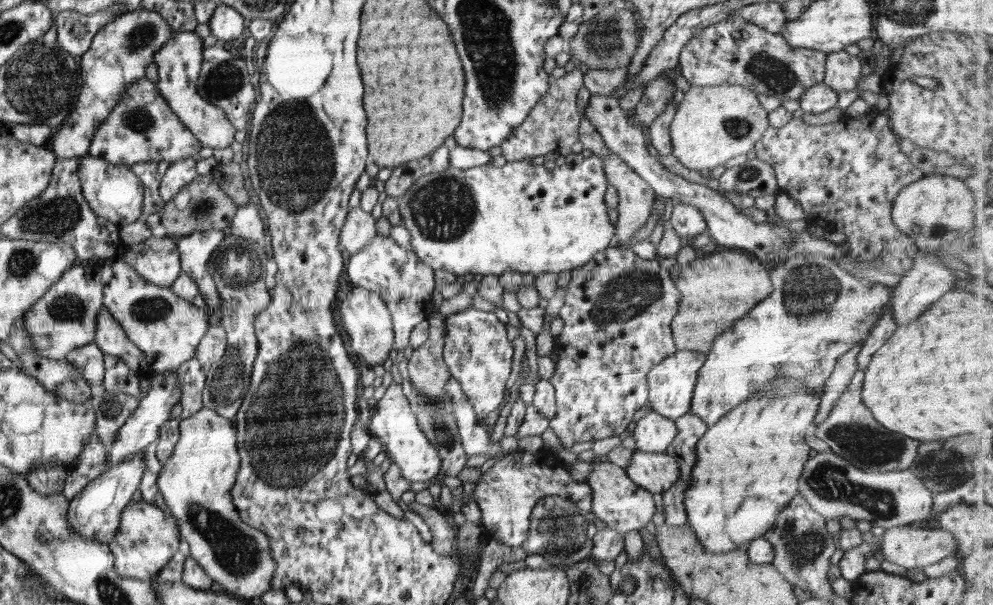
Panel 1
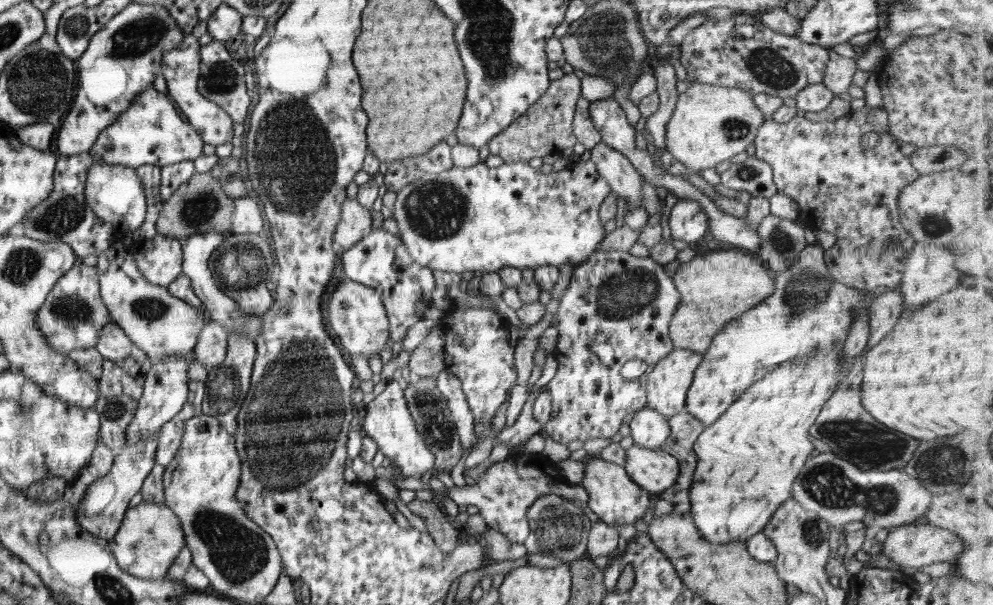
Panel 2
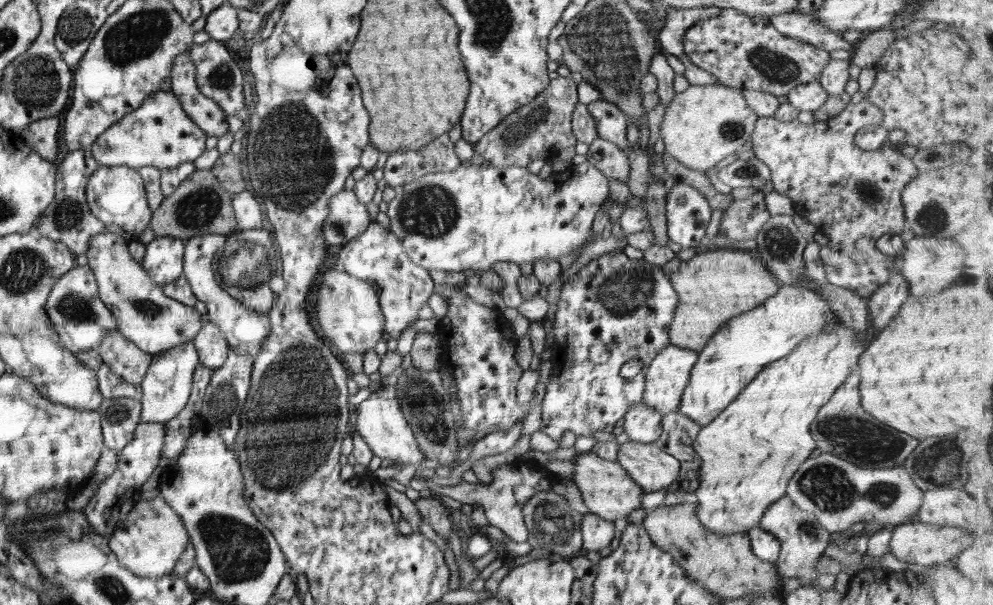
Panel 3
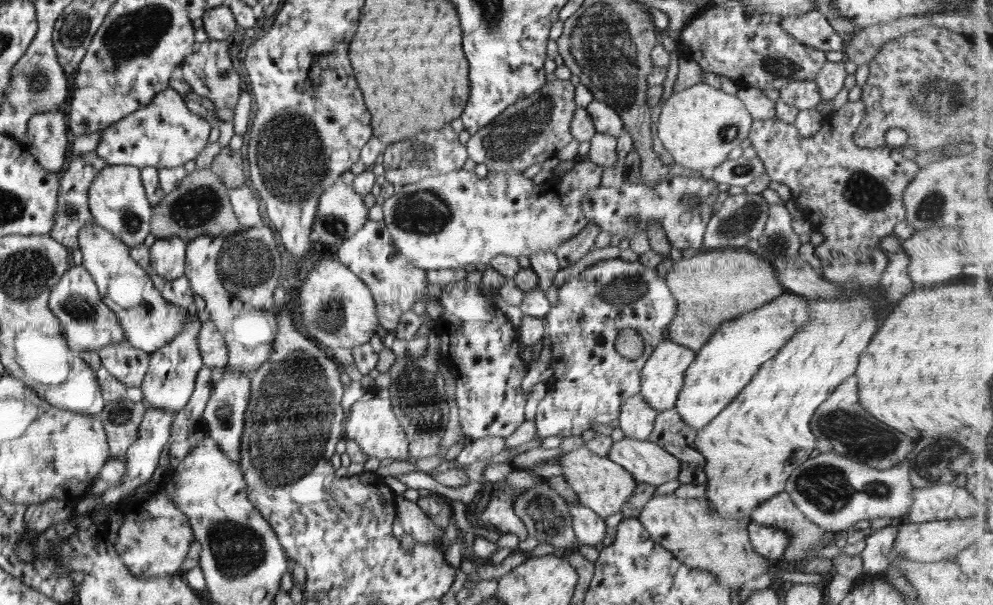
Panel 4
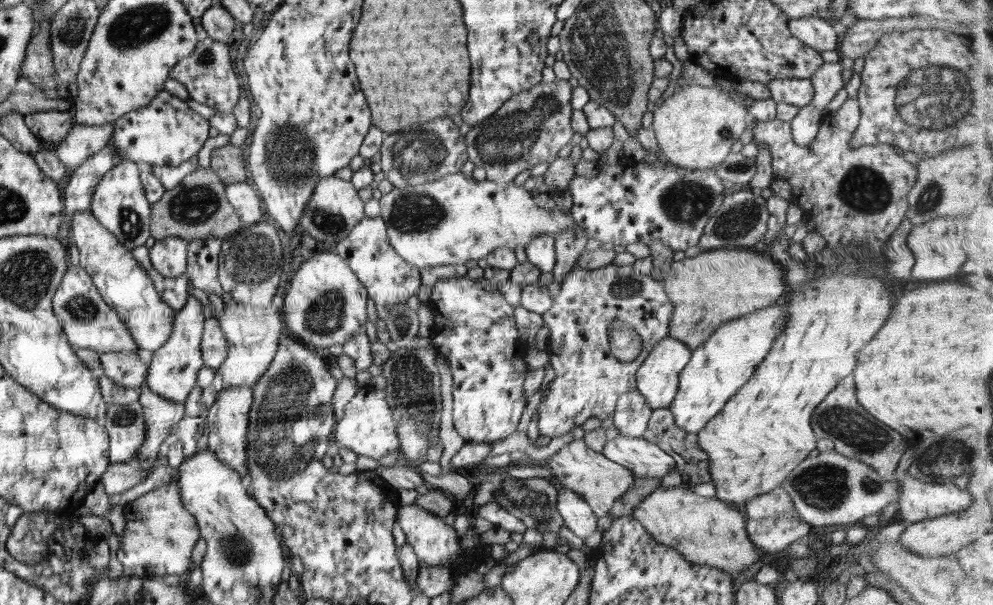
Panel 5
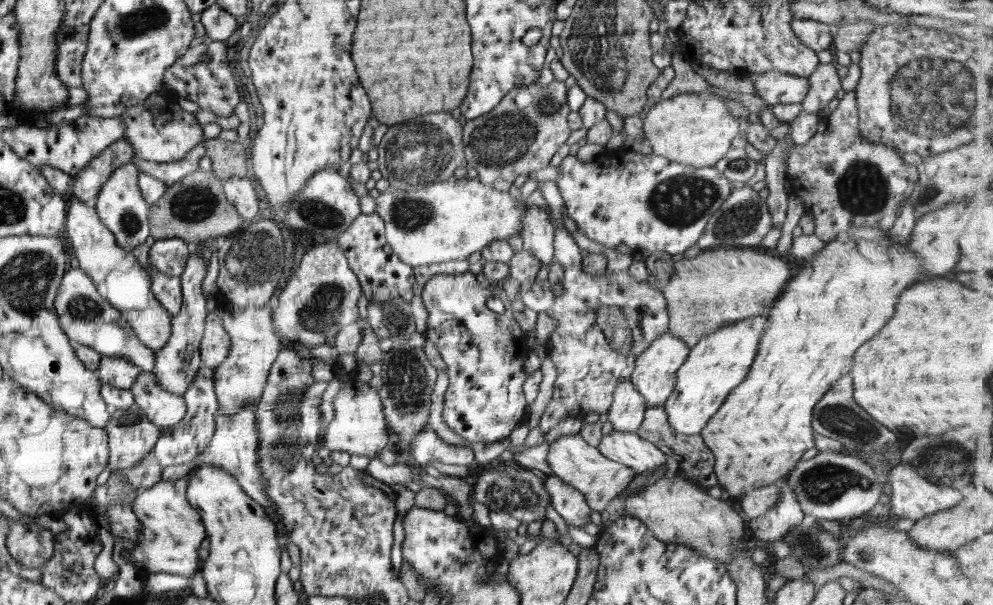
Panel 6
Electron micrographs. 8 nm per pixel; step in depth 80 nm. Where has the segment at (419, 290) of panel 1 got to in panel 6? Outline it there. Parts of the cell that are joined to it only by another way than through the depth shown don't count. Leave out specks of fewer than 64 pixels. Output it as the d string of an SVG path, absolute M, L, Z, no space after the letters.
M374 212L372 214L360 213L356 220L339 236L339 247L348 259L350 268L357 276L363 293L372 298L373 302L386 304L388 301L398 299L404 292L414 290L415 278L413 267L402 262L387 243L385 237L385 224L382 217Z

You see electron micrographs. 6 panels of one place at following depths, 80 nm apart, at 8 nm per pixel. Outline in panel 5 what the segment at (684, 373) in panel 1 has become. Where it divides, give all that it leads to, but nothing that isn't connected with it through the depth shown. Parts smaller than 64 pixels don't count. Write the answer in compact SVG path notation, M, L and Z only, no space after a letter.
M672 337L652 347L636 371L637 391L652 409L668 409L678 390L679 374L690 360L692 350Z

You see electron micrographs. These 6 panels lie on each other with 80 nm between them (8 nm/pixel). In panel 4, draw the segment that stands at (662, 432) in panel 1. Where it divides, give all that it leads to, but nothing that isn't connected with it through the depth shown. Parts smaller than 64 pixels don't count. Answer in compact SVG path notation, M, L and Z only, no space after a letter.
M638 393L626 398L623 402L618 415L618 424L625 437L647 440L654 428L654 421L658 413Z

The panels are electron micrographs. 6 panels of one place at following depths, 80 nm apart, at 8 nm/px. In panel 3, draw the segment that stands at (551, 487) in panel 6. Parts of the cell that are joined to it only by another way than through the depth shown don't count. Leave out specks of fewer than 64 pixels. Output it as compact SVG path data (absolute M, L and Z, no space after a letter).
M586 513L581 518L580 531L583 539L583 550L600 552L609 547L615 538L615 524L600 518L597 514Z

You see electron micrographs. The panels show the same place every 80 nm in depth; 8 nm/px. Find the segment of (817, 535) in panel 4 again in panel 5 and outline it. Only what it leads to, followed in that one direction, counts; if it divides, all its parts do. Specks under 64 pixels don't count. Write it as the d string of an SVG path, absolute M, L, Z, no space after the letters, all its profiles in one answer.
M780 486L758 496L753 496L746 504L746 514L749 519L765 519L775 517L780 513L796 511L791 496Z

